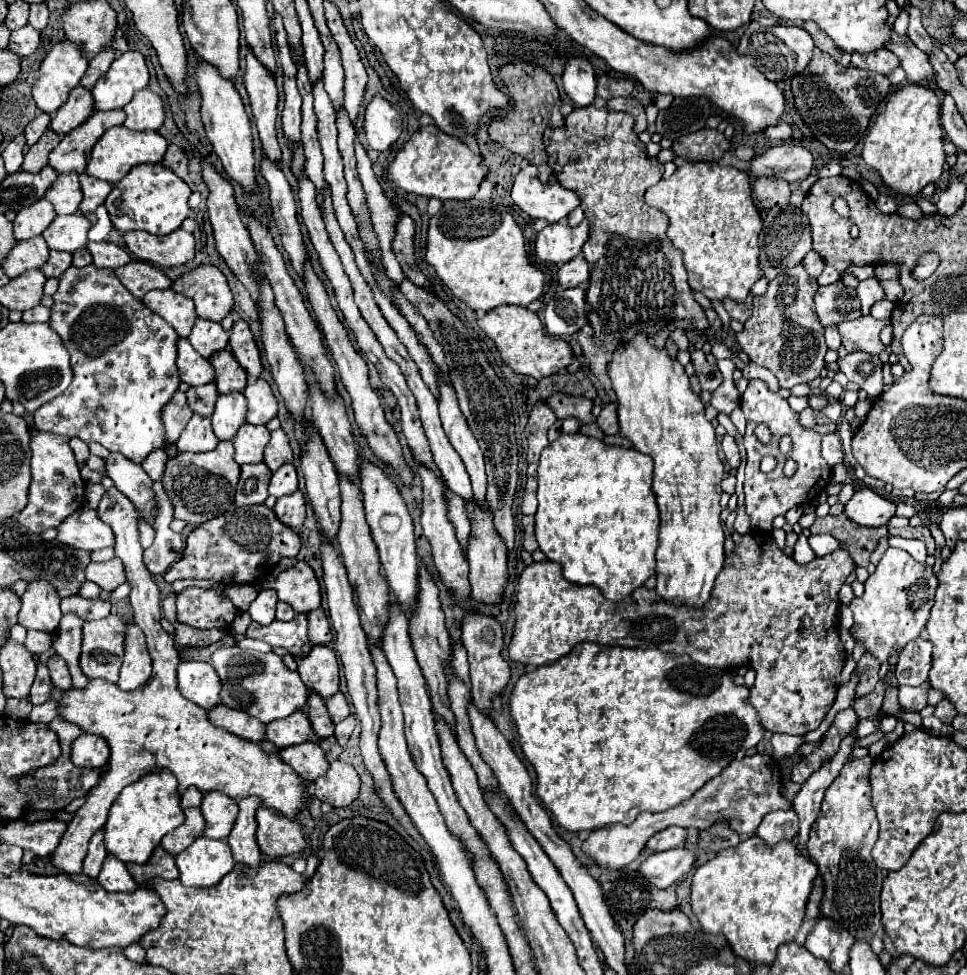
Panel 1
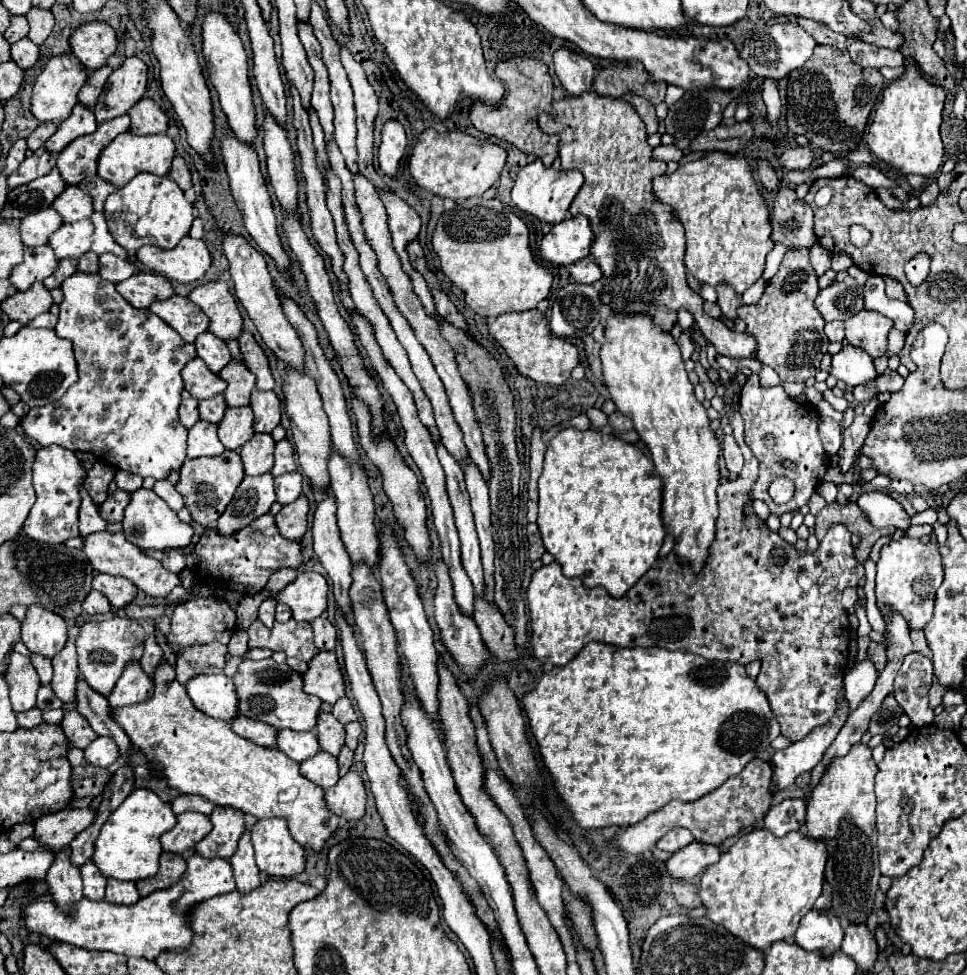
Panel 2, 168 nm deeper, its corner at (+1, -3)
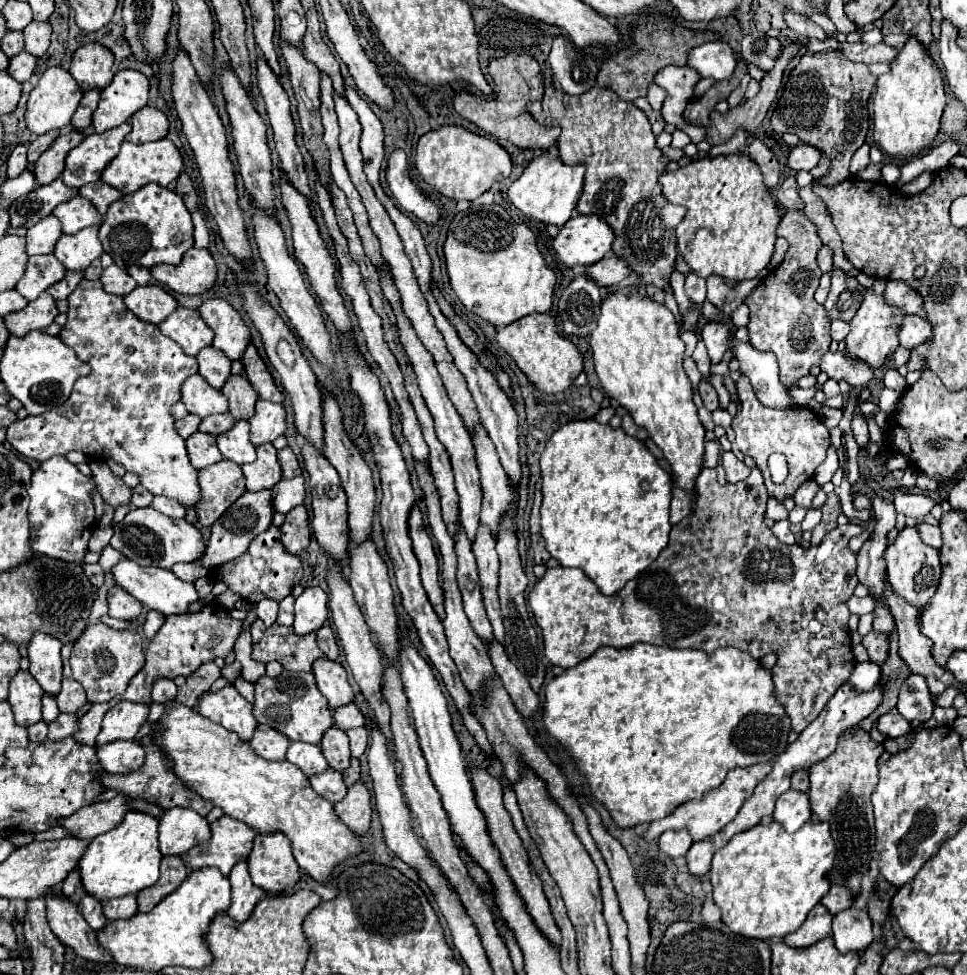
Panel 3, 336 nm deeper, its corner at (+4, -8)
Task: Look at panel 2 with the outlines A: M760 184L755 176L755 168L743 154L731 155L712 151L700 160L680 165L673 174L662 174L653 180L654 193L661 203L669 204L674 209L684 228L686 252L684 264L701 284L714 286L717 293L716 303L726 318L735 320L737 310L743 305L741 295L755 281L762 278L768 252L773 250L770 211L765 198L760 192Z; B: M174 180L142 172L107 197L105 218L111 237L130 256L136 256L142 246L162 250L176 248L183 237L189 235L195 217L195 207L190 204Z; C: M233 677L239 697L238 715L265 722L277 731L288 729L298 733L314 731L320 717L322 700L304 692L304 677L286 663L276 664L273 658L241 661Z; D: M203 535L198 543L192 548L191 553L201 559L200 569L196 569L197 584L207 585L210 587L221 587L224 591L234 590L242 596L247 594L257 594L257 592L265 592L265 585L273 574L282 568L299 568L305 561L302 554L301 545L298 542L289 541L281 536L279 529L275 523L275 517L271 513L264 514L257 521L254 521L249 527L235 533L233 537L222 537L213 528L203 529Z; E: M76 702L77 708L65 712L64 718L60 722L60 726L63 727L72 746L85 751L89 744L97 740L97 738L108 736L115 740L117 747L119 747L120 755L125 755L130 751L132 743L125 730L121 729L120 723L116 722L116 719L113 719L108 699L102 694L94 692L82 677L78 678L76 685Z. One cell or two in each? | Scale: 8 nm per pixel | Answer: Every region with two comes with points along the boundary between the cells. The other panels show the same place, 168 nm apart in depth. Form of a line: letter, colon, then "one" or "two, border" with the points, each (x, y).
A: two, border (715, 287), (722, 282), (728, 283), (741, 294)
B: one
C: one
D: one
E: two, border (75, 709), (88, 723), (100, 736)

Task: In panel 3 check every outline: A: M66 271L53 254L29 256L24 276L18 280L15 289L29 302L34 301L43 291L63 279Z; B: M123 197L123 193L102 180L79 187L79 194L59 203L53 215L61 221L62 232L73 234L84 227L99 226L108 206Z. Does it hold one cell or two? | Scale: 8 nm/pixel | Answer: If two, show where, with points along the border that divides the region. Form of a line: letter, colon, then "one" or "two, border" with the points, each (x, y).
A: one
B: two, border (78, 194), (85, 197), (103, 216)

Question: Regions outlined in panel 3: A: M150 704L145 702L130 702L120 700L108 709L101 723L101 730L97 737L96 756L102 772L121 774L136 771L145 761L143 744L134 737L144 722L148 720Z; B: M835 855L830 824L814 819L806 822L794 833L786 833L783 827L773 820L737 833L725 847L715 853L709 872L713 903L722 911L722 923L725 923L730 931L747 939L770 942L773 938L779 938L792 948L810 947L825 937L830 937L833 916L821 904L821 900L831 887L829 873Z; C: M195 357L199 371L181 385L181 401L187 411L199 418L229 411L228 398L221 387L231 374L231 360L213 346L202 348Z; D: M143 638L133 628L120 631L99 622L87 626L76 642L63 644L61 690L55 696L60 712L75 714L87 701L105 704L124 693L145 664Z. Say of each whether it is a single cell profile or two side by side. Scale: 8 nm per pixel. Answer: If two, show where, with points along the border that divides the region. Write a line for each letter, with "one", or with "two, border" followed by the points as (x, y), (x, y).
A: two, border (134, 740), (118, 739), (97, 746)
B: two, border (820, 904), (818, 903), (808, 913), (807, 917), (794, 932), (790, 932), (781, 940)
C: two, border (197, 373), (212, 386), (220, 390)
D: two, border (73, 642), (68, 662), (72, 677), (82, 687), (87, 700)

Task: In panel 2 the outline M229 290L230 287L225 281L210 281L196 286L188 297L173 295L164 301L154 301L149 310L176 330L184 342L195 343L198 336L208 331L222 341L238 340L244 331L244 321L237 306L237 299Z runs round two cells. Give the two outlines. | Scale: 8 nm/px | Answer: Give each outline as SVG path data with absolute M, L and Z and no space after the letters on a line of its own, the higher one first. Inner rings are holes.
M216 280L196 286L188 296L209 317L208 331L222 341L238 340L244 331L237 299L229 290L228 283Z
M173 295L164 301L154 301L149 310L176 330L184 342L195 343L195 339L208 332L210 320L189 297Z

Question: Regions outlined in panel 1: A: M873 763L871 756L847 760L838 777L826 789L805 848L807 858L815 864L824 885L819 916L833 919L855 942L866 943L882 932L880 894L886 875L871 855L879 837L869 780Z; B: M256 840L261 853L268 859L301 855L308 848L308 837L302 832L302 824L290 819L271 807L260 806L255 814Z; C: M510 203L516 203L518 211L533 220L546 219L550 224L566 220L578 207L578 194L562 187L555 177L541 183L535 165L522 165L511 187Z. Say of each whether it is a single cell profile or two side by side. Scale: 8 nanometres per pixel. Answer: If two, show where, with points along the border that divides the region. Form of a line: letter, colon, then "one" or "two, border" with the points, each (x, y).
A: one
B: one
C: one

